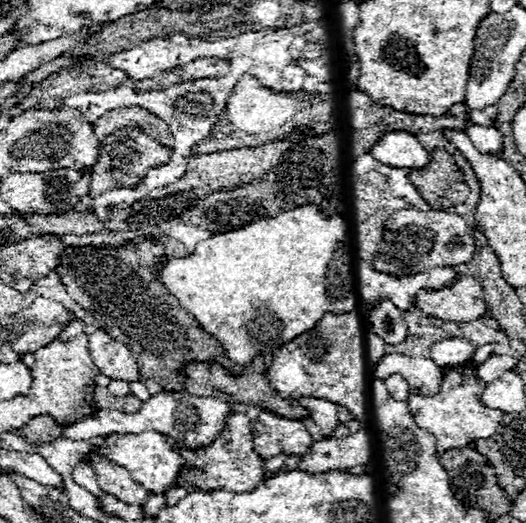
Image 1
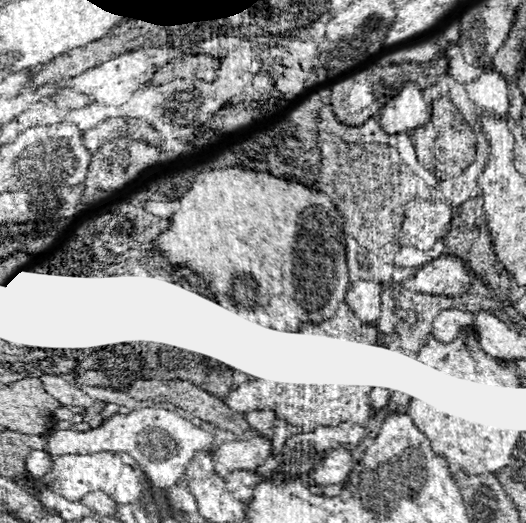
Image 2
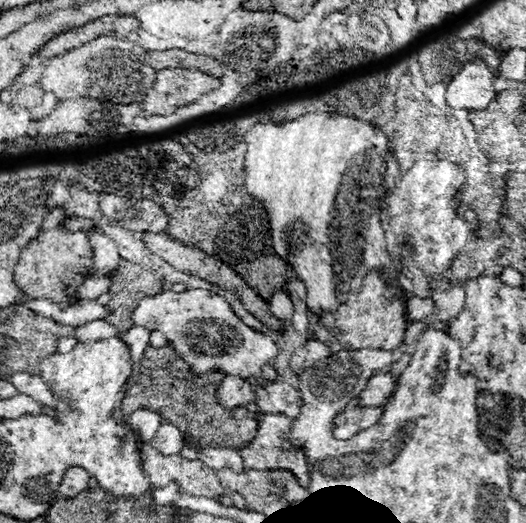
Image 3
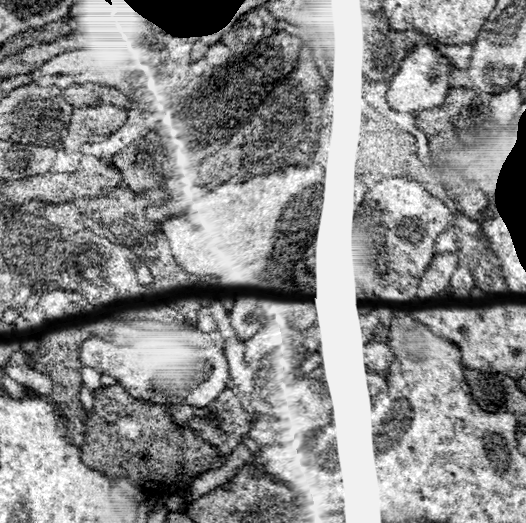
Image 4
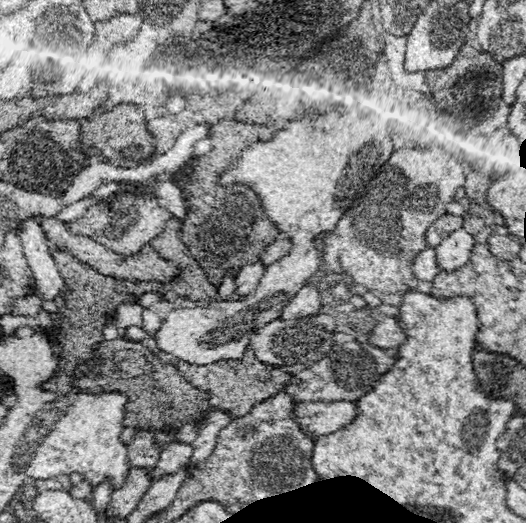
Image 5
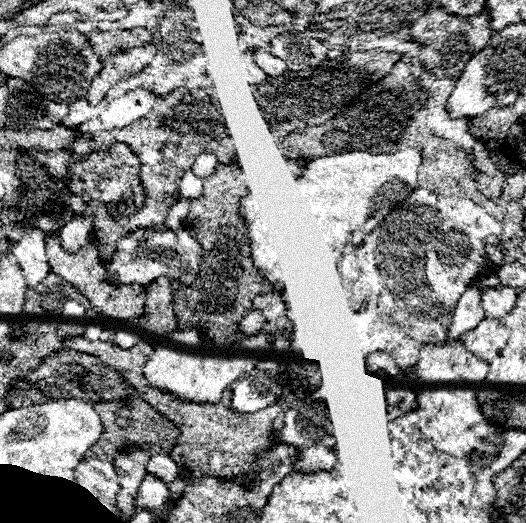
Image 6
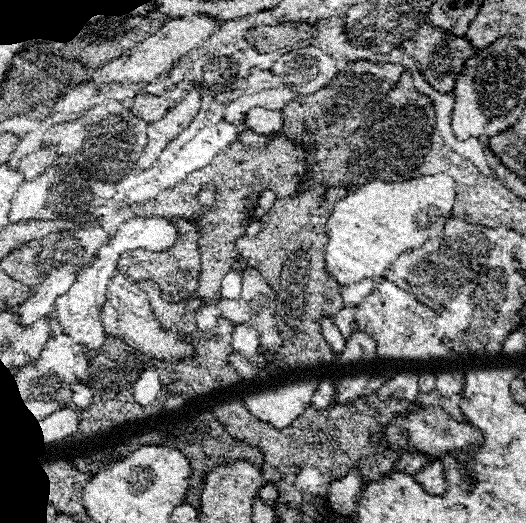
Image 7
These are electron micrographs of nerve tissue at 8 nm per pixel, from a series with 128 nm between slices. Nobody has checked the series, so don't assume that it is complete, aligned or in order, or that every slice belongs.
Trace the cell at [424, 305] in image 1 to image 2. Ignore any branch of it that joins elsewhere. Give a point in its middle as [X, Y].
[447, 276]

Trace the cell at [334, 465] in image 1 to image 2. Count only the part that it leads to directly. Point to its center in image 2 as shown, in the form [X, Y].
[335, 470]

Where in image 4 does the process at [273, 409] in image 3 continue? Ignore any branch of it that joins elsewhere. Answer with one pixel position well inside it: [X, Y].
[312, 399]

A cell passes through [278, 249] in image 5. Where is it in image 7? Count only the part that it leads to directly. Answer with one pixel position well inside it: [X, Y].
[346, 320]

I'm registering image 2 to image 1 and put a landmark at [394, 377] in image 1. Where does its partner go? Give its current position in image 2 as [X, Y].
[396, 401]

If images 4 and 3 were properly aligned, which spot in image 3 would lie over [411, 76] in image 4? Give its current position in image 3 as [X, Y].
[472, 69]

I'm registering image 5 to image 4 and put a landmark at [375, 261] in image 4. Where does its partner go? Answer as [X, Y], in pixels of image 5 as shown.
[384, 231]

